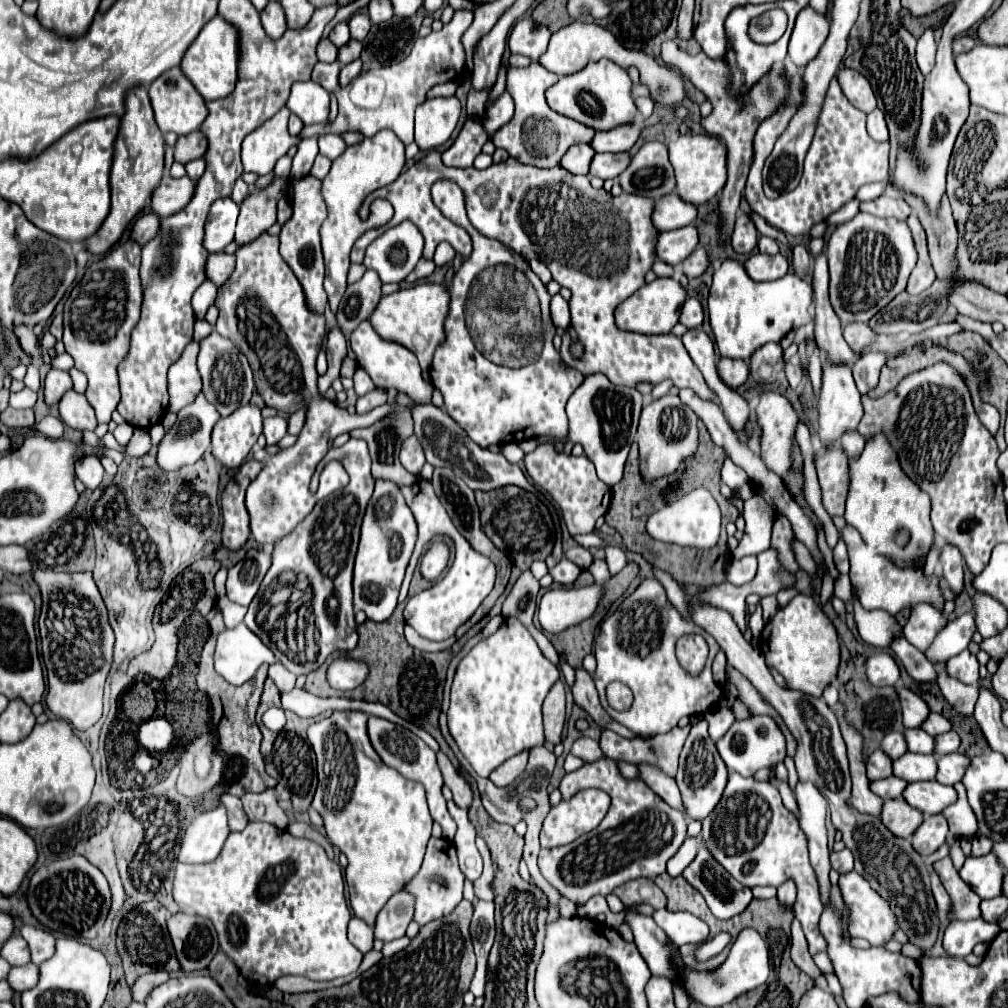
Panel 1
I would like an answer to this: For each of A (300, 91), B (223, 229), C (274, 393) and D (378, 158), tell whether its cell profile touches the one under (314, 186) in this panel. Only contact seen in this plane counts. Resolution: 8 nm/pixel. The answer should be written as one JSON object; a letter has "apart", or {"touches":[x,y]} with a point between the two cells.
{"A":"apart","B":"apart","C":{"touches":[296,277]},"D":{"touches":[321,243]}}

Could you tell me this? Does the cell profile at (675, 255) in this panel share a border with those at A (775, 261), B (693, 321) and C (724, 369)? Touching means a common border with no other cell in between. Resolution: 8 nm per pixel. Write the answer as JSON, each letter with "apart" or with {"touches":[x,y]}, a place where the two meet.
{"A":"apart","B":"apart","C":"apart"}

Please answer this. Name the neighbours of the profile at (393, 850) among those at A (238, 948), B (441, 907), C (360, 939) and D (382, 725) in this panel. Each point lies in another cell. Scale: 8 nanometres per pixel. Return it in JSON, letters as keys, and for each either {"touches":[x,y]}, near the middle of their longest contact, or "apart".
{"A":{"touches":[343,877]},"B":{"touches":[421,864]},"C":{"touches":[363,920]},"D":{"touches":[414,781]}}

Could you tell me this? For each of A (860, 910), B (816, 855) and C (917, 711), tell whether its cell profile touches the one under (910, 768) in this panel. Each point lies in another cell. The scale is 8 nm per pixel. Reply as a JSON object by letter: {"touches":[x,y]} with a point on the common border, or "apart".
{"A":"apart","B":"apart","C":"apart"}

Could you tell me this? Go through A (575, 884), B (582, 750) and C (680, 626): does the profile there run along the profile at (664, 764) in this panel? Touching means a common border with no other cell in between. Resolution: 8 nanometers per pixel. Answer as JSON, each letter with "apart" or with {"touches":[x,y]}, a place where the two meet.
{"A":{"touches":[610,757]},"B":{"touches":[600,747]},"C":{"touches":[656,734]}}

